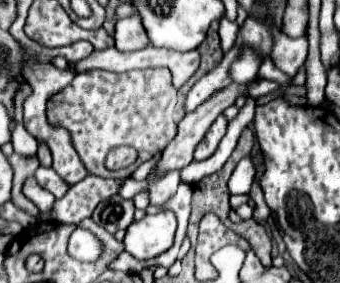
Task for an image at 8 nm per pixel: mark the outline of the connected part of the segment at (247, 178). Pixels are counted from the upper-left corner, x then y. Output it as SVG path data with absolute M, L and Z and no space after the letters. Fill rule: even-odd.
M241 159L239 165L235 167L231 179L229 179L231 195L245 195L245 193L249 193L251 185L253 185L253 177L255 177L255 167L253 167L251 159Z

